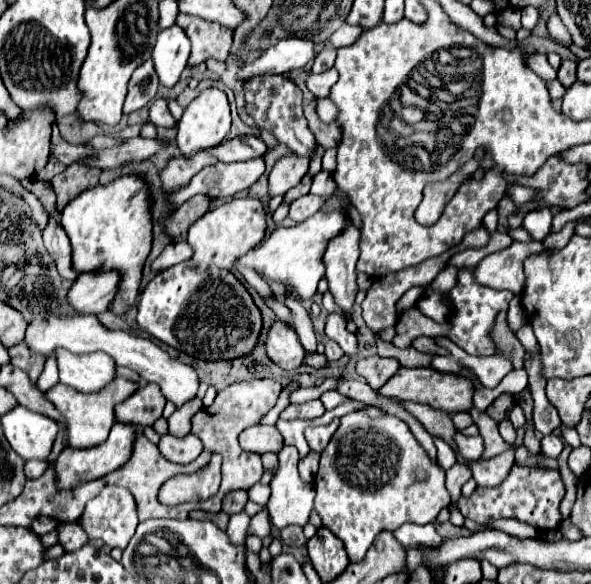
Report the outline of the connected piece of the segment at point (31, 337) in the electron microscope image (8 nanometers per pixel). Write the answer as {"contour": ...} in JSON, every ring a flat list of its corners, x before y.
{"contour":[[44,315,36,317,26,331,26,339,28,347,32,347,32,351,40,353,40,355,52,355,58,347,68,349,72,353,92,353,92,351,104,351,108,353,112,359,116,359,116,365,126,365,130,369,134,369,146,383,156,383,160,385,164,397,168,401,172,401,178,407,182,407,184,403,192,401,198,393,198,375,190,365,184,365,176,359,172,359,166,351,162,351,156,343,152,343,150,339,138,337,138,335,130,335,124,331,110,331,106,329,94,315,76,315,76,317,50,317,46,319]]}

